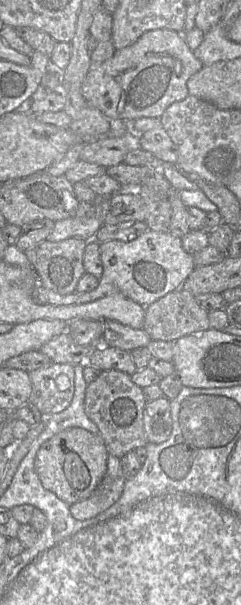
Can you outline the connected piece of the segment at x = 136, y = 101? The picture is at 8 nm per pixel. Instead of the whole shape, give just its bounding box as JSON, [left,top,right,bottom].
[81,29,204,123]

